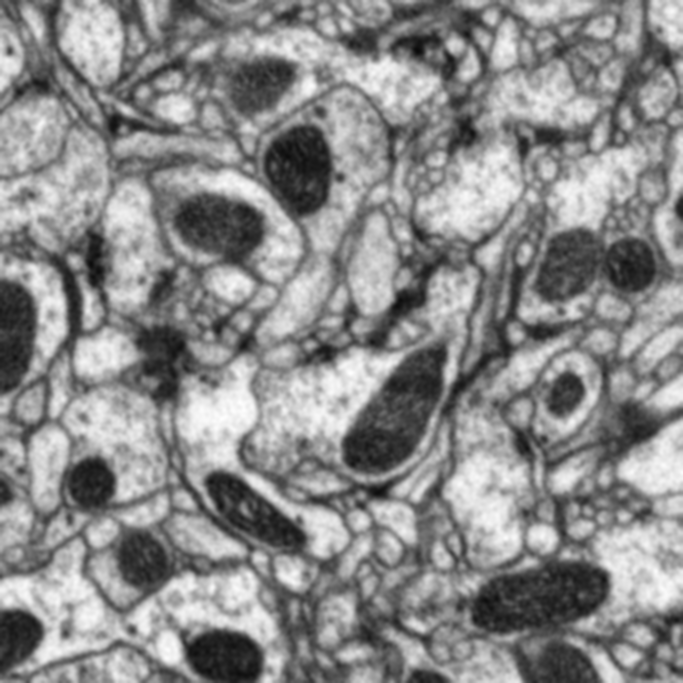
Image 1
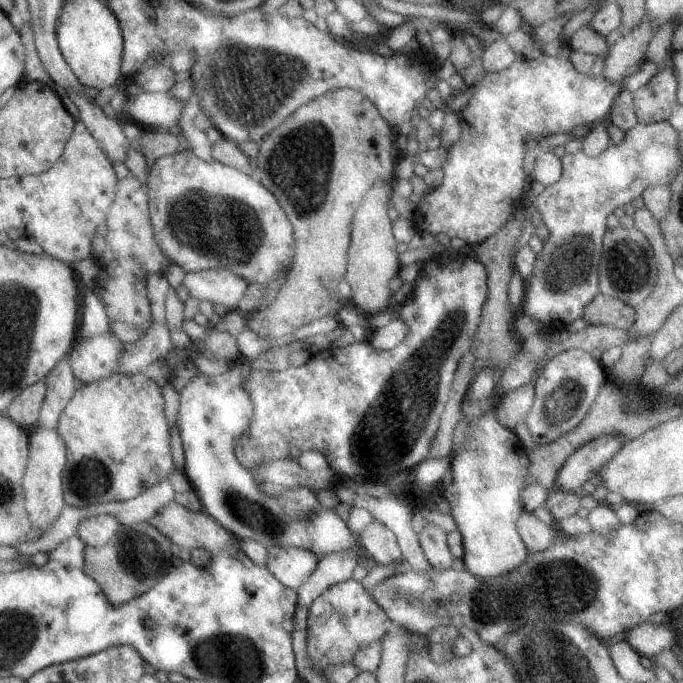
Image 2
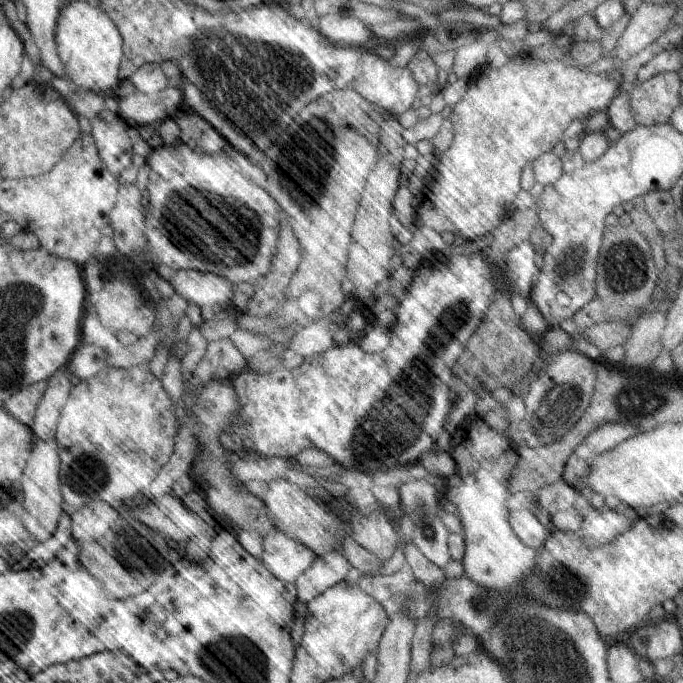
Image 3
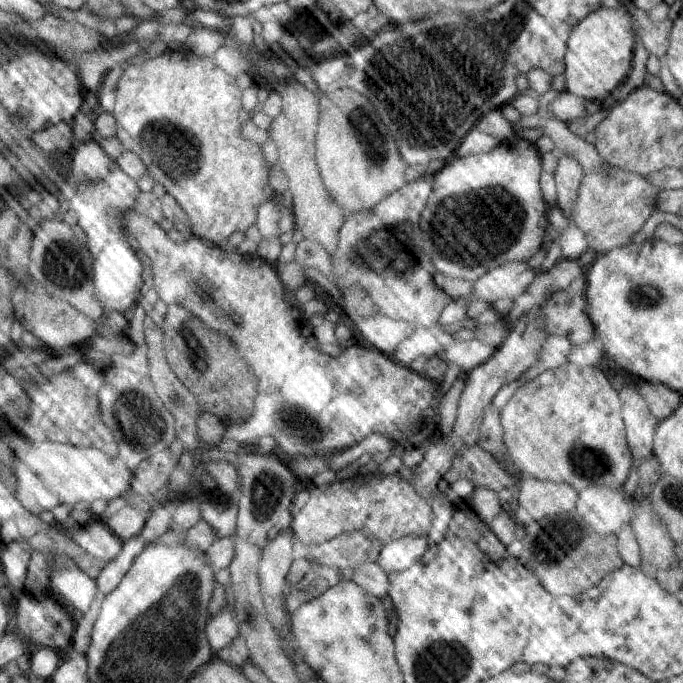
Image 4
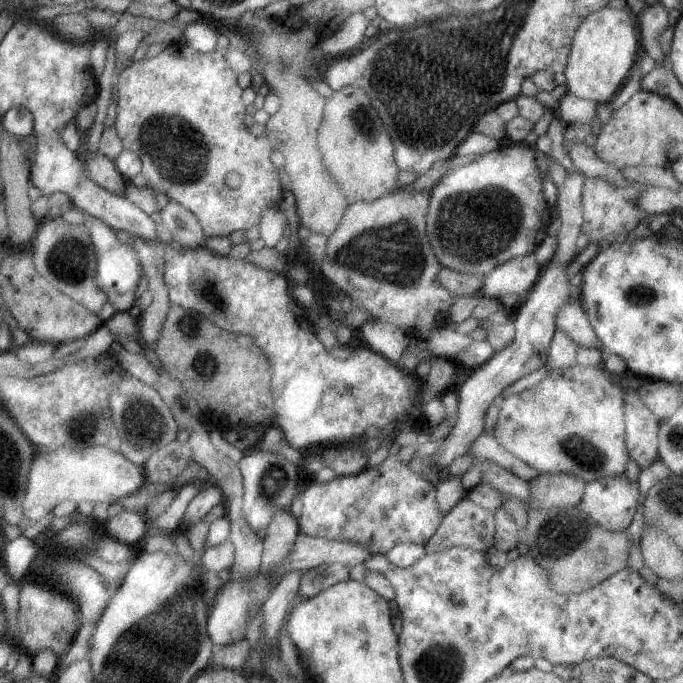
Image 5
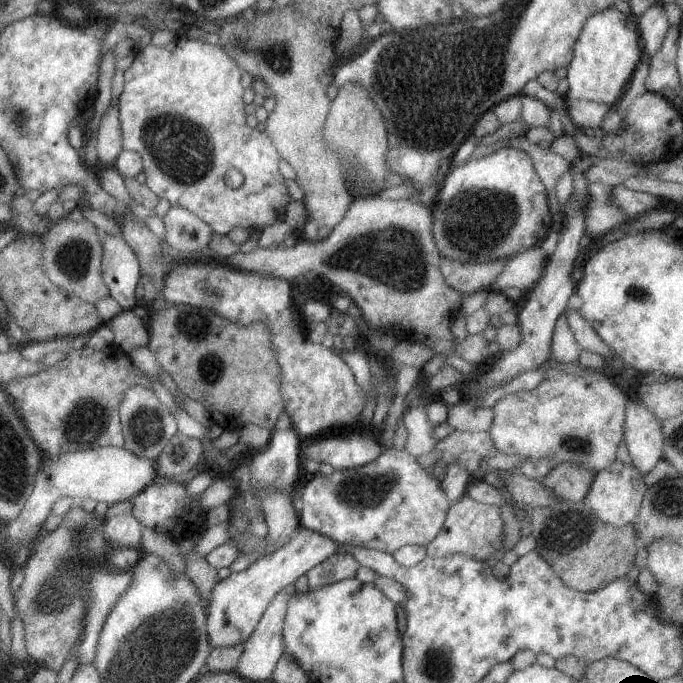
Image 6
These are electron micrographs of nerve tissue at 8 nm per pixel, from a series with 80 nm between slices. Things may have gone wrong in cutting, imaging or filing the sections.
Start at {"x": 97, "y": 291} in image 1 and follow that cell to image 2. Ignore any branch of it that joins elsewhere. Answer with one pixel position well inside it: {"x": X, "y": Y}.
{"x": 95, "y": 323}

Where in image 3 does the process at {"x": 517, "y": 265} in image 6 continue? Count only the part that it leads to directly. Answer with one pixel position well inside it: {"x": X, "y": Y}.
{"x": 205, "y": 289}

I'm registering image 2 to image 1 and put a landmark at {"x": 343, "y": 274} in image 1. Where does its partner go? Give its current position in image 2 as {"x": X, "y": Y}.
{"x": 343, "y": 274}

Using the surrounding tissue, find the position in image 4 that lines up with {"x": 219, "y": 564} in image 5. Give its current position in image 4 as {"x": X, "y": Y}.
{"x": 219, "y": 564}

